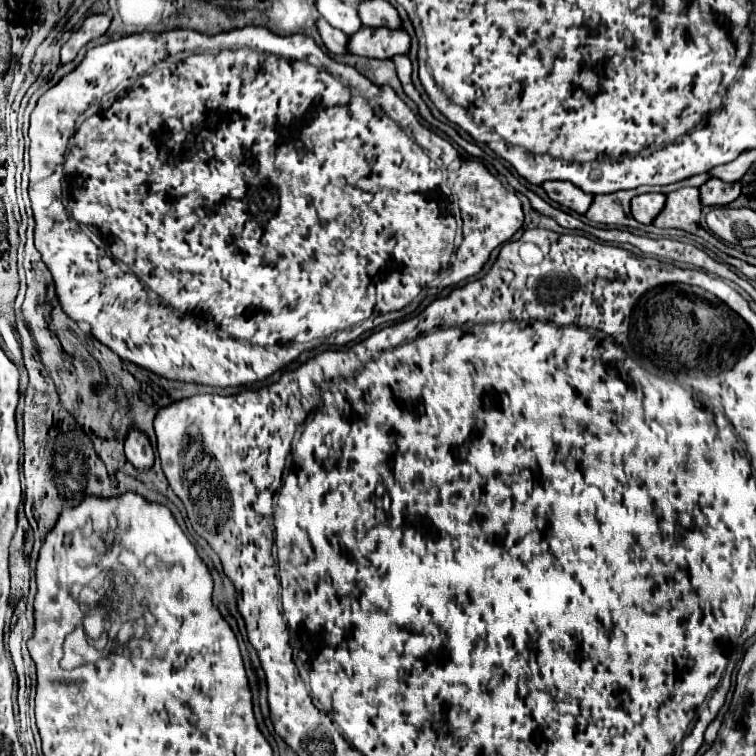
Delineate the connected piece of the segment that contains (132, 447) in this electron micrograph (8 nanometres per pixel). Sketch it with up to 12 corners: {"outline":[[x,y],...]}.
{"outline":[[129,429],[125,455],[135,469],[155,463],[149,439]]}

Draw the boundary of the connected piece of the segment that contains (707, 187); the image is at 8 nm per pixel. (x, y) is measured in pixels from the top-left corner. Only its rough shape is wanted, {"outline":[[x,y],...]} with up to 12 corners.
{"outline":[[709,179],[701,203],[729,205],[741,195],[741,181]]}

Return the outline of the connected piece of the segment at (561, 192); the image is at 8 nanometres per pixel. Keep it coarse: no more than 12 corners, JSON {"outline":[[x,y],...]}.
{"outline":[[545,181],[543,189],[555,203],[583,215],[593,195],[569,181]]}

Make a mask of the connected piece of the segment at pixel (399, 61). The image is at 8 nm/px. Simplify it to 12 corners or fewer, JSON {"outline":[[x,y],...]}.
{"outline":[[393,57],[403,91],[417,103],[421,95],[411,81],[411,59]]}

